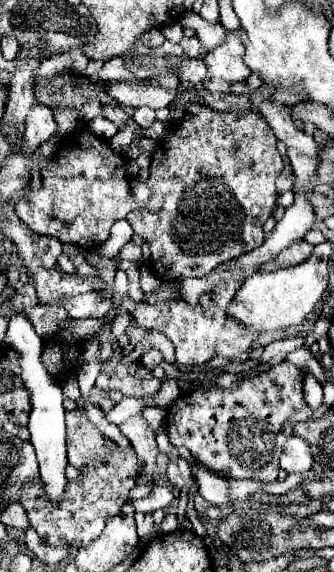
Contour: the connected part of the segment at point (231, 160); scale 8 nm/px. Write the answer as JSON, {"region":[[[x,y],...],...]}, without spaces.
{"region":[[[201,107],[201,113],[181,121],[175,129],[157,141],[151,155],[147,187],[151,195],[161,195],[163,205],[157,211],[135,209],[127,215],[133,231],[149,245],[155,273],[165,281],[185,277],[203,277],[219,263],[249,253],[263,243],[263,225],[277,207],[275,179],[283,171],[283,159],[275,147],[277,139],[271,127],[253,111],[213,111]]]}

